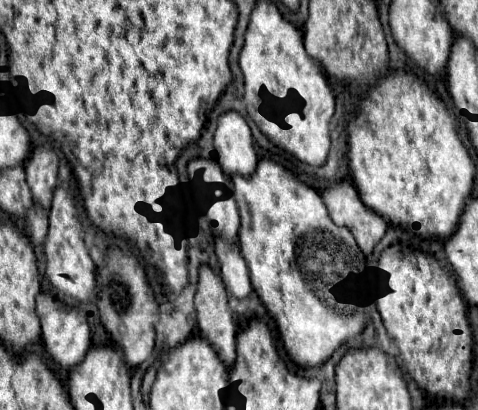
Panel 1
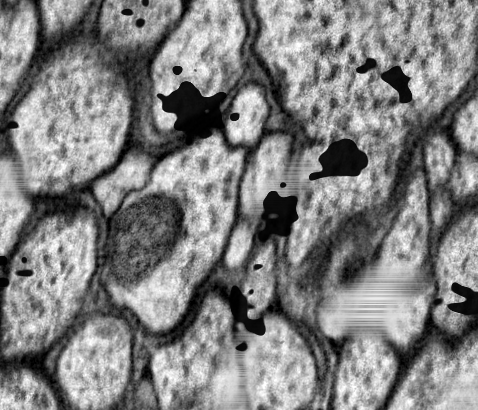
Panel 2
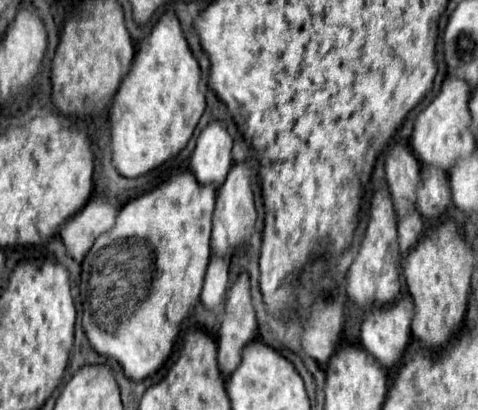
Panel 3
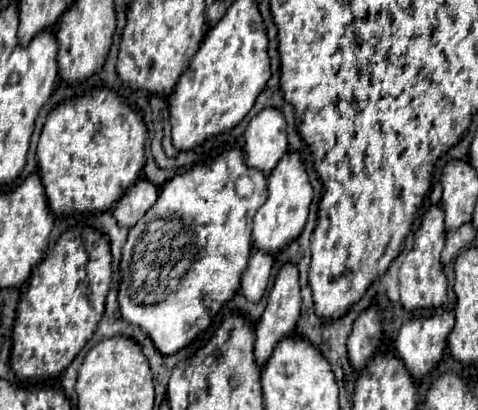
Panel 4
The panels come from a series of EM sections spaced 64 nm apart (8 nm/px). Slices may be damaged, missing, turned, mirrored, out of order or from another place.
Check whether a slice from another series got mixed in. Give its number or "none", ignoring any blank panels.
none

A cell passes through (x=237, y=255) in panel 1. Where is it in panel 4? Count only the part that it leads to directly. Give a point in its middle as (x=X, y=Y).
(x=255, y=280)

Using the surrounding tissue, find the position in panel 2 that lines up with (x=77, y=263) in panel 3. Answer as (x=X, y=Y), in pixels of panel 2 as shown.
(x=105, y=220)

